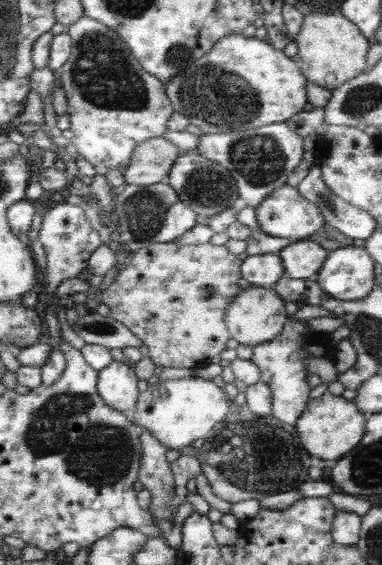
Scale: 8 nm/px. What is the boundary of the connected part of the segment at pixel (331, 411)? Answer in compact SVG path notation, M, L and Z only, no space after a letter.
M325 392L317 399L306 401L305 409L293 427L308 455L320 461L333 462L357 446L363 437L365 418L366 415L358 411L349 394L335 396Z

